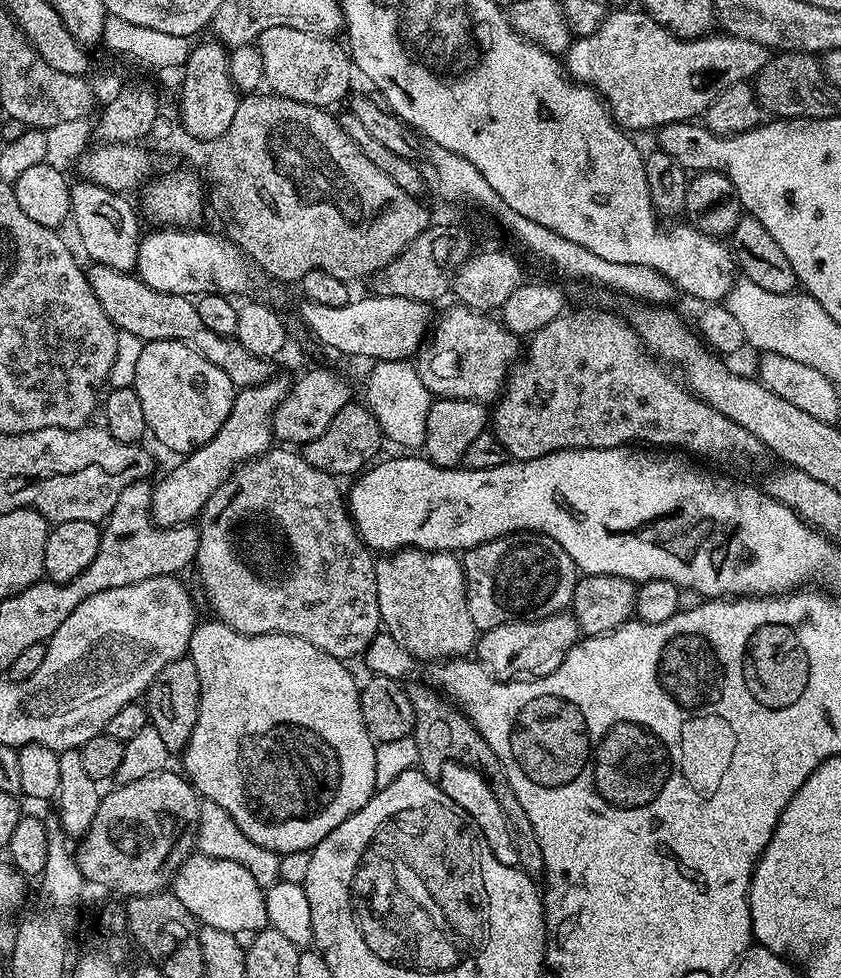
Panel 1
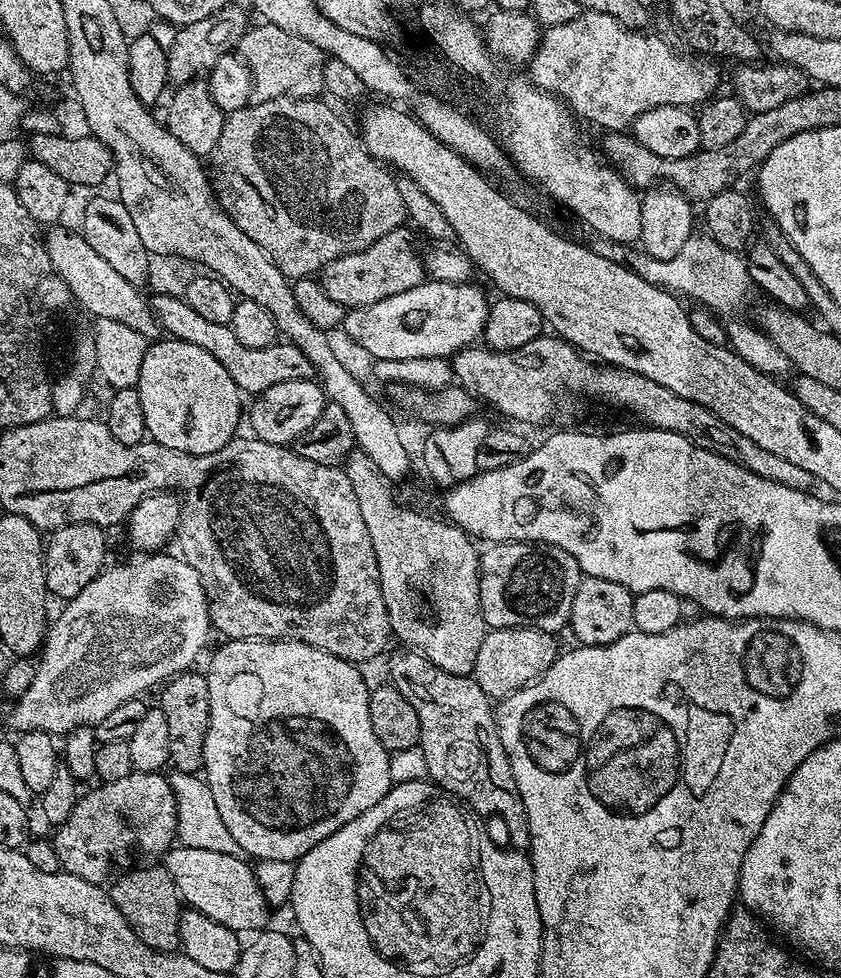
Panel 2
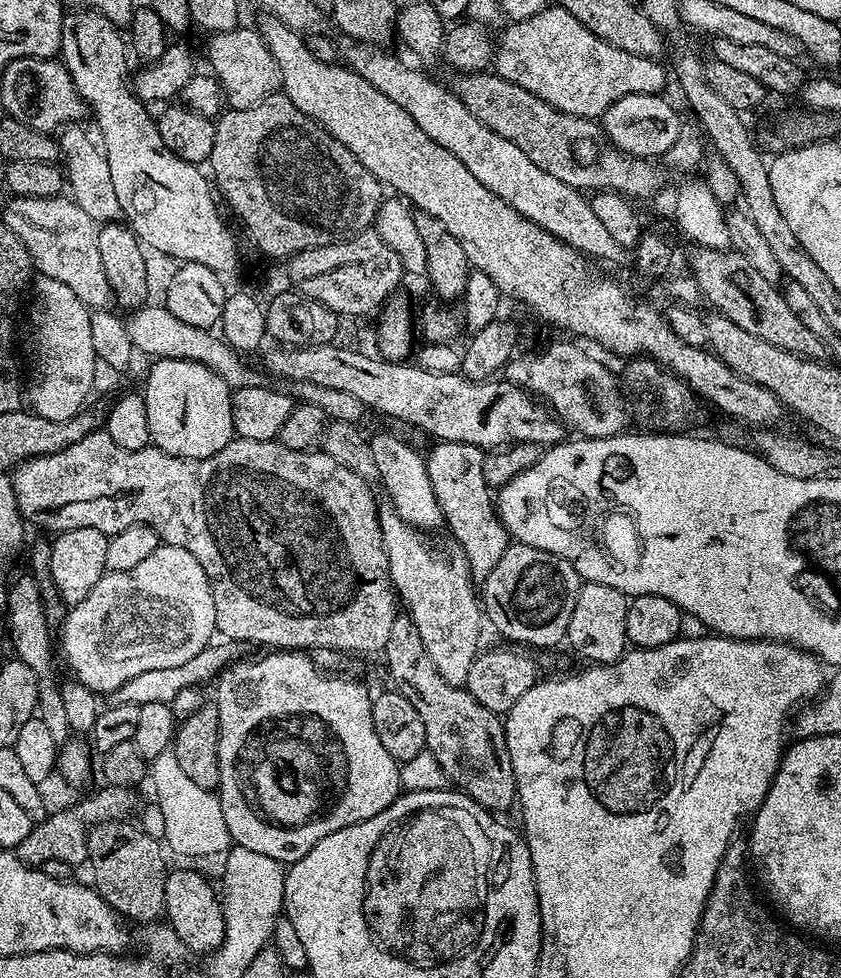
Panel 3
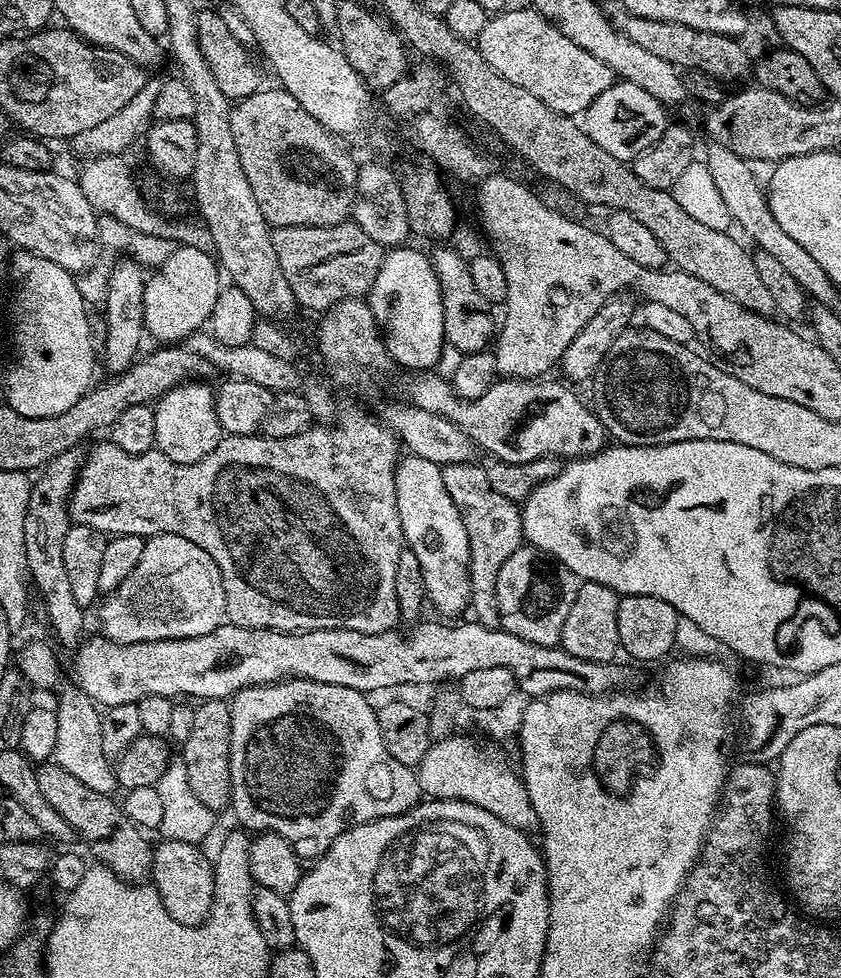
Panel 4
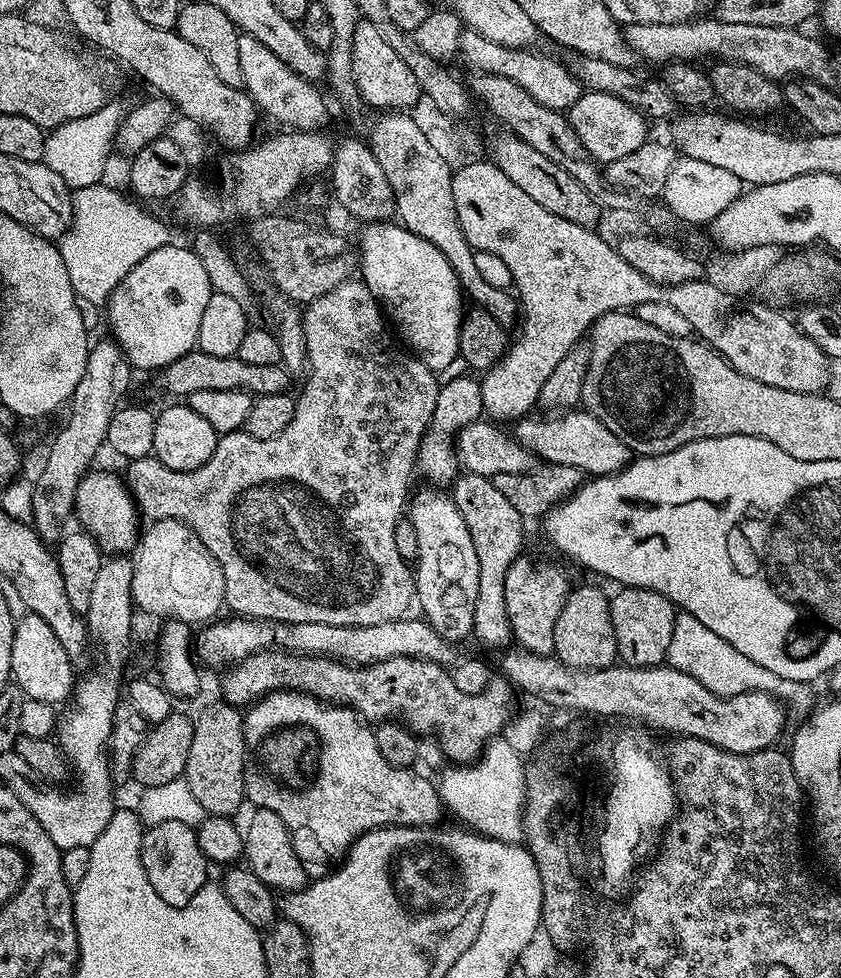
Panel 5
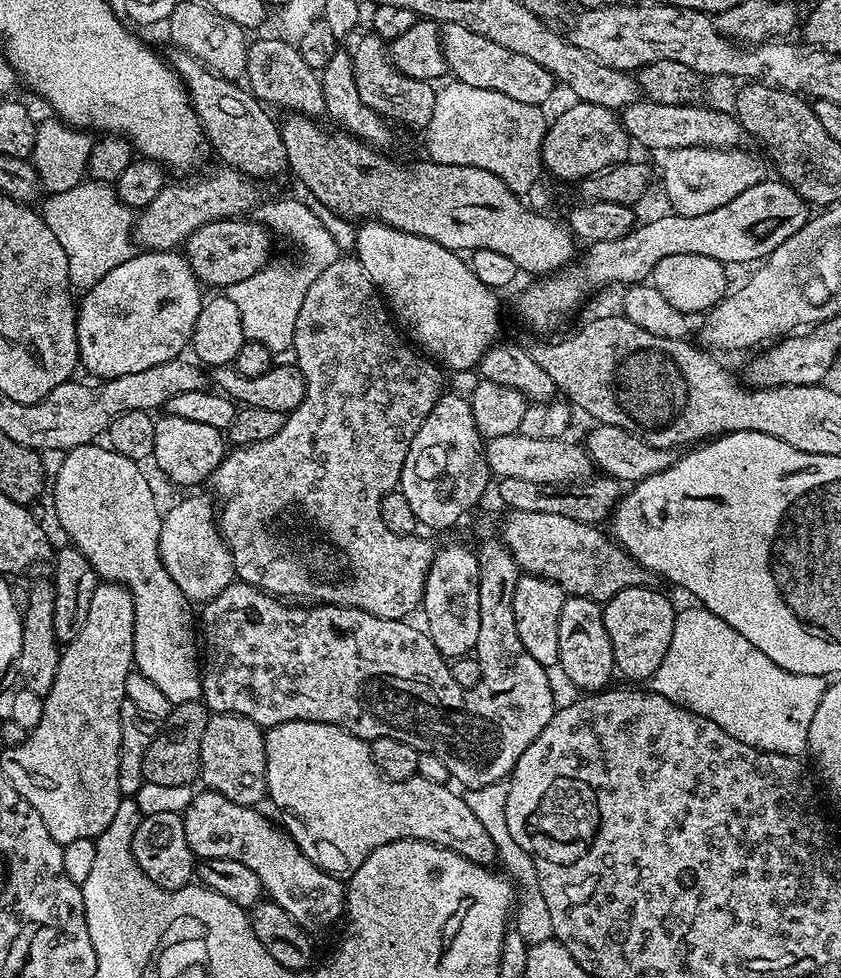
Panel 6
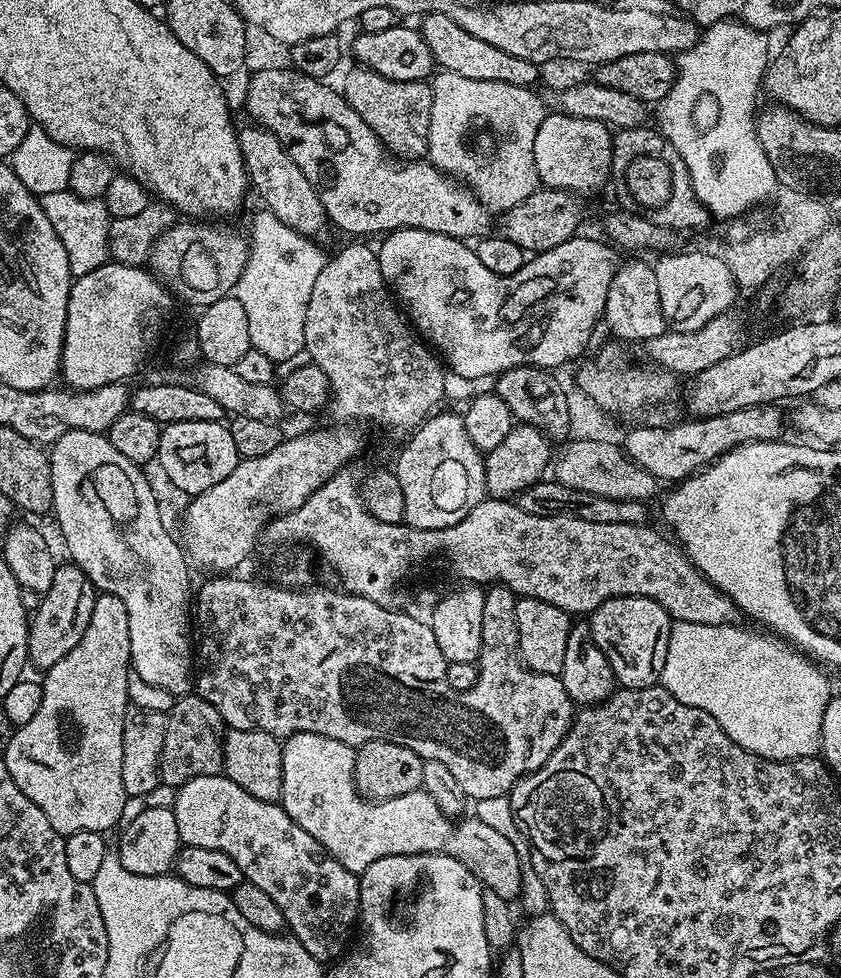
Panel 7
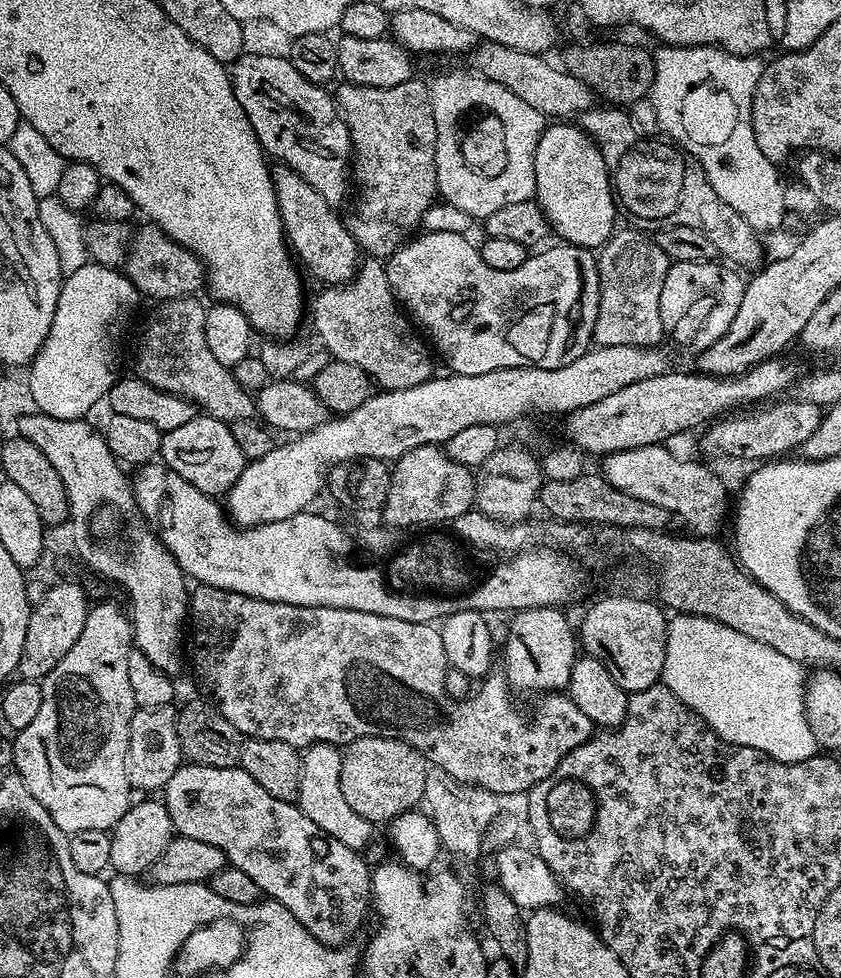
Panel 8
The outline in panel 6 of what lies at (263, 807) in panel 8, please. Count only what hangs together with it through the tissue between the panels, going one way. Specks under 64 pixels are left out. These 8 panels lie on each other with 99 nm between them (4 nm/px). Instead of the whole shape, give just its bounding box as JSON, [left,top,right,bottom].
[182,790,345,934]

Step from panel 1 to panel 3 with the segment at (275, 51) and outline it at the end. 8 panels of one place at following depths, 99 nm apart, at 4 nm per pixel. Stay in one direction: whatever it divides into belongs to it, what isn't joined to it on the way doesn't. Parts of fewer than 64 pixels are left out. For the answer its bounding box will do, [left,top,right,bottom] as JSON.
[208,27,280,108]

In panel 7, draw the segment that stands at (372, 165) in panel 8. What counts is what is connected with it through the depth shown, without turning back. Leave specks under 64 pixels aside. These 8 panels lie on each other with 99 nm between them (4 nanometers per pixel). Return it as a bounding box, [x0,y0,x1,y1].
[342,66,432,160]

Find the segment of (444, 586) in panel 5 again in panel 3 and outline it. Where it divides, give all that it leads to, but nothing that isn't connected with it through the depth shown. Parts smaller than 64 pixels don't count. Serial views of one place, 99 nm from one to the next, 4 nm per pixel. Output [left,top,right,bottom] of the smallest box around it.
[370,432,444,530]

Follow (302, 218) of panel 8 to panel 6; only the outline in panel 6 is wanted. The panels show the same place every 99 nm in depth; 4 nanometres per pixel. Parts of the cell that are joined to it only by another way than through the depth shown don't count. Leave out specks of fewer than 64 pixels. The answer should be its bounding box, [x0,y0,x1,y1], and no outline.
[170,50,288,182]

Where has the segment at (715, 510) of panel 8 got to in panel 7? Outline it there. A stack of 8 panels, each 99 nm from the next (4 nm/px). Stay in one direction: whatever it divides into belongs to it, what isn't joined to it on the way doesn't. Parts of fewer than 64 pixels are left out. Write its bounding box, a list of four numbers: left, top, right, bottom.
[554,439,658,501]

